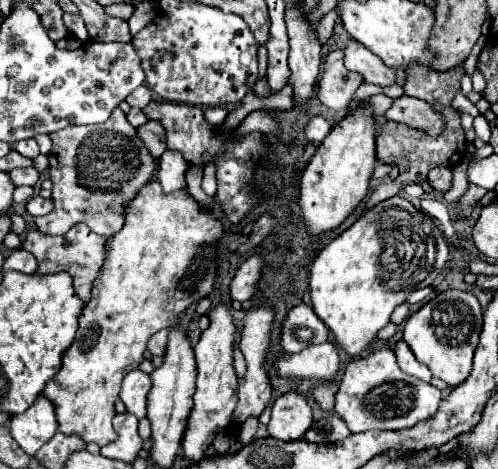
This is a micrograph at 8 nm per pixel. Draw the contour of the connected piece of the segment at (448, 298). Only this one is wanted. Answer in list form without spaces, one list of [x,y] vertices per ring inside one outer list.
[[[446,289],[428,303],[424,303],[418,311],[414,311],[406,319],[404,341],[414,351],[416,359],[424,363],[434,377],[446,381],[448,387],[456,387],[464,383],[470,373],[472,355],[478,345],[480,331],[482,331],[482,309],[478,299],[470,291]]]

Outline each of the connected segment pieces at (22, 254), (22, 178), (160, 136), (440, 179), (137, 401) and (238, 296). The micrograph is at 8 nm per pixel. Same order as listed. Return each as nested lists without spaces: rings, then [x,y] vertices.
[[[16,249],[10,253],[10,257],[4,261],[4,271],[20,271],[26,275],[36,273],[36,259],[32,253],[24,251],[24,249]]]
[[[28,167],[28,169],[12,169],[10,173],[10,179],[12,183],[18,187],[18,185],[36,185],[38,179],[40,179],[40,173],[34,169],[34,167]]]
[[[148,121],[148,123],[144,123],[142,127],[138,127],[136,131],[138,131],[140,139],[144,141],[144,147],[148,147],[152,159],[154,159],[156,163],[160,163],[160,157],[162,157],[162,153],[166,151],[164,127],[162,127],[160,123],[156,123],[156,121]]]
[[[434,167],[428,173],[428,183],[434,191],[438,193],[446,193],[452,185],[452,169],[450,167]]]
[[[140,369],[130,371],[124,379],[122,379],[122,387],[120,387],[120,401],[126,405],[126,409],[136,415],[138,419],[146,417],[146,395],[150,391],[150,375],[142,373]]]
[[[252,255],[248,257],[240,269],[236,271],[232,283],[230,283],[230,299],[232,301],[248,301],[256,295],[256,283],[260,279],[264,261],[260,255]]]

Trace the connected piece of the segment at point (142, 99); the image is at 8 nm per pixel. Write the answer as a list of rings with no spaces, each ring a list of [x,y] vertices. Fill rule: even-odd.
[[[140,85],[136,91],[132,91],[132,95],[128,95],[126,103],[128,103],[130,107],[140,107],[140,109],[144,109],[144,107],[150,103],[150,99],[152,99],[150,89],[148,89],[146,85]]]

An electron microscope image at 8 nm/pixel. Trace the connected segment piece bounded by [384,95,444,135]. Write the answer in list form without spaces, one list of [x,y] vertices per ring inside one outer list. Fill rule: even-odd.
[[[402,95],[400,99],[394,99],[392,107],[384,113],[388,121],[404,123],[408,127],[424,129],[428,135],[440,135],[444,131],[442,117],[422,99]]]

